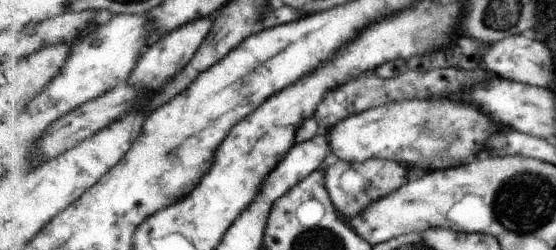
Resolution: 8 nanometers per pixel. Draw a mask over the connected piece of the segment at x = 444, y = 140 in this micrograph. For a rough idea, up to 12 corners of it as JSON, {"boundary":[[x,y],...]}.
{"boundary":[[451,98],[345,119],[333,156],[428,174],[473,162],[507,126]]}

